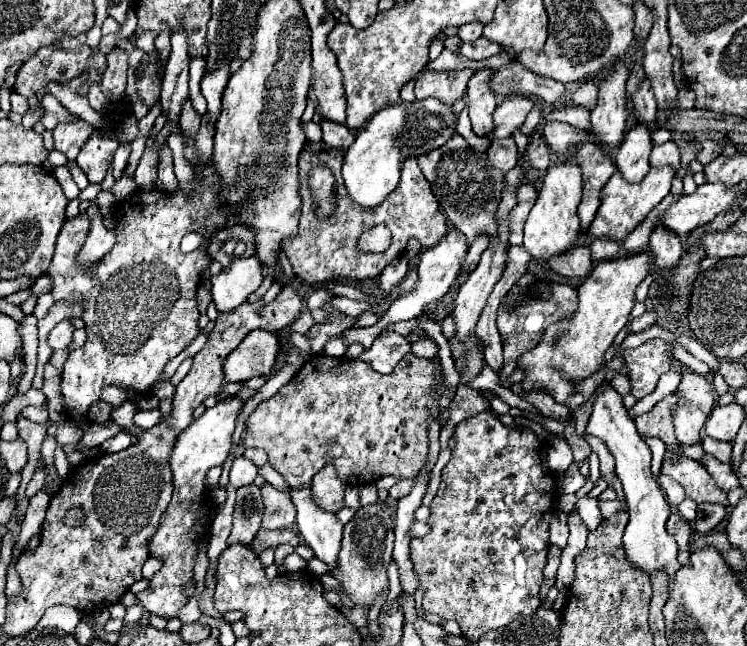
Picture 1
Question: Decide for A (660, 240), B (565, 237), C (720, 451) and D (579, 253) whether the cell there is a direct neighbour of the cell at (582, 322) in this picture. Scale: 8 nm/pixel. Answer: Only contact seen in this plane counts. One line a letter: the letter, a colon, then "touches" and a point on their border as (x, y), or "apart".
A: touches (651, 258)
B: apart
C: apart
D: touches (588, 274)

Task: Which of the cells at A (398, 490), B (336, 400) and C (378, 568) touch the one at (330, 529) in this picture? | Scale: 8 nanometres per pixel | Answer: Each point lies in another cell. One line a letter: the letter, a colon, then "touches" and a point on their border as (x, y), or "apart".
A: apart
B: touches (301, 486)
C: touches (338, 550)

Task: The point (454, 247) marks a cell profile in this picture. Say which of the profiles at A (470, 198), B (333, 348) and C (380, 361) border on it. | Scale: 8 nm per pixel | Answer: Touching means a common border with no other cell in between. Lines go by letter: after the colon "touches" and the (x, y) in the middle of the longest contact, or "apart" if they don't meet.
A: touches (461, 232)
B: touches (344, 339)
C: touches (374, 340)

